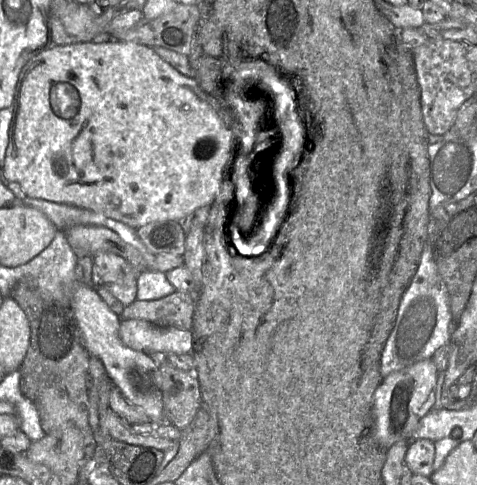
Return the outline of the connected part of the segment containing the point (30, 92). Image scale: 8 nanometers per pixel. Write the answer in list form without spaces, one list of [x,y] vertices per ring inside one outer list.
[[[119,40],[105,43],[52,44],[33,56],[19,74],[2,169],[5,177],[9,181],[17,182],[28,197],[86,208],[137,229],[151,222],[181,221],[196,209],[211,206],[224,178],[229,176],[230,163],[236,151],[234,147],[238,144],[236,136],[237,122],[222,101],[222,96],[212,96],[203,91],[194,78],[178,72],[158,56],[152,47]]]

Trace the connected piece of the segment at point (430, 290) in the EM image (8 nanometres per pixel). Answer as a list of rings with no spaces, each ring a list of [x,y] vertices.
[[[428,224],[428,239],[417,271],[401,298],[393,329],[381,354],[381,376],[385,378],[422,360],[431,359],[438,348],[451,341],[455,323],[457,321],[451,314],[450,297],[434,260]]]

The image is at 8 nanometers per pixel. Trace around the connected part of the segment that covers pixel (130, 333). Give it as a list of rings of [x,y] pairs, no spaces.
[[[121,319],[119,338],[126,346],[142,352],[186,354],[193,347],[191,330],[163,327],[141,319]]]

